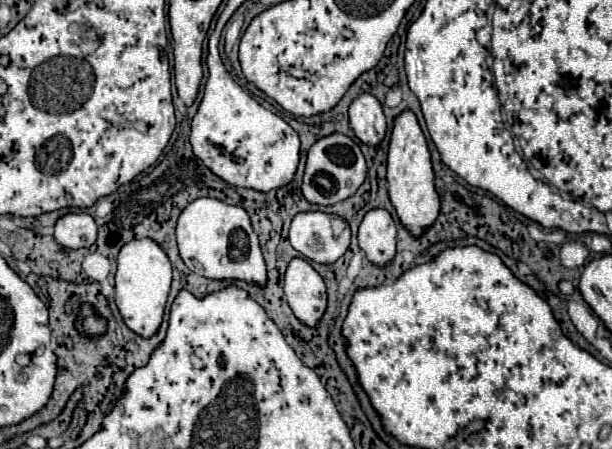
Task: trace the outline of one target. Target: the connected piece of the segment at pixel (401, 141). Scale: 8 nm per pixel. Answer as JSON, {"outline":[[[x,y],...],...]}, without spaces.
{"outline":[[[403,110],[393,120],[389,152],[387,152],[387,184],[389,184],[389,198],[405,224],[415,236],[421,236],[427,226],[431,226],[439,214],[439,196],[433,186],[433,168],[431,168],[431,154],[425,142],[425,136],[417,124],[417,118],[411,110]]]}

